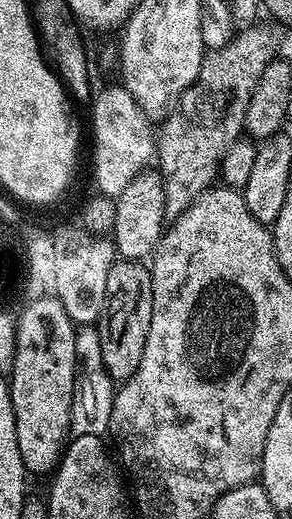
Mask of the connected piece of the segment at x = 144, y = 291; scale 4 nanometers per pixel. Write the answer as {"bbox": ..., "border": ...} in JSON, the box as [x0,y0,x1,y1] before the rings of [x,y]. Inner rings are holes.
{"bbox":[97,260,152,380],"border":[[[116,260],[106,277],[106,299],[97,323],[102,362],[108,379],[122,380],[137,370],[141,352],[145,352],[145,336],[149,336],[149,320],[152,316],[150,269],[139,260]]]}

